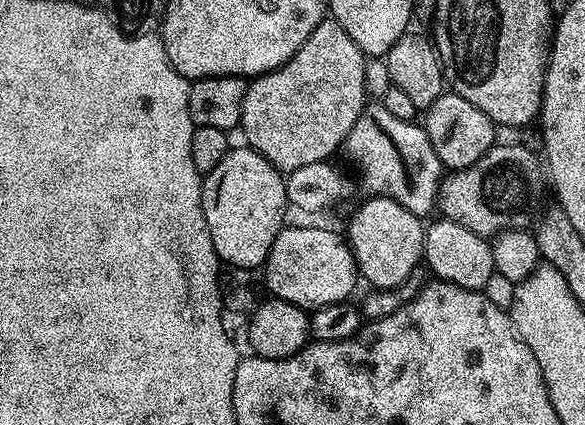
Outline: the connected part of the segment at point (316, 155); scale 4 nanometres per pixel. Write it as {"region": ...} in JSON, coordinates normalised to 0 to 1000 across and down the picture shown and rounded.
{"region":[[[569,40],[552,42],[520,106],[491,148],[468,167],[443,176],[422,202],[410,308],[421,315],[419,334],[484,407],[513,398],[535,381],[562,376],[569,355],[597,329],[598,308],[609,294],[626,233],[627,132],[619,127],[609,96]]]}

